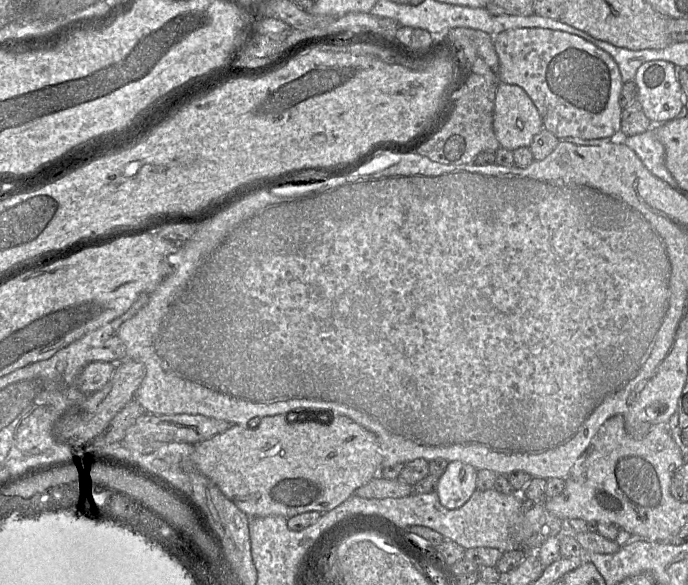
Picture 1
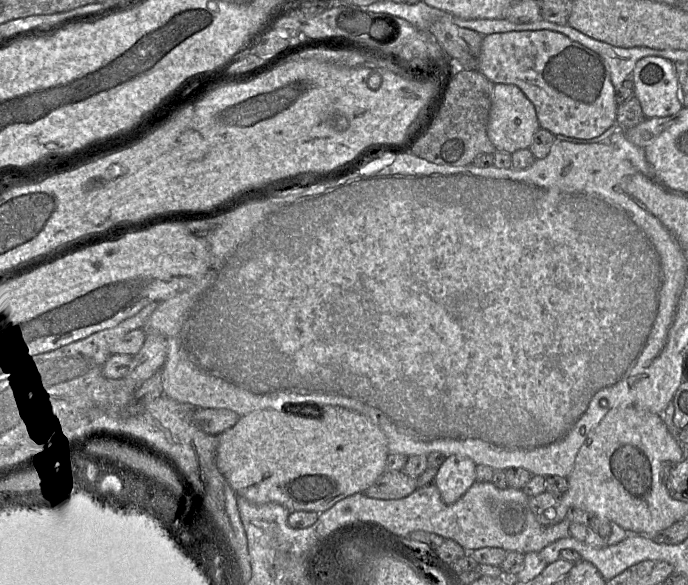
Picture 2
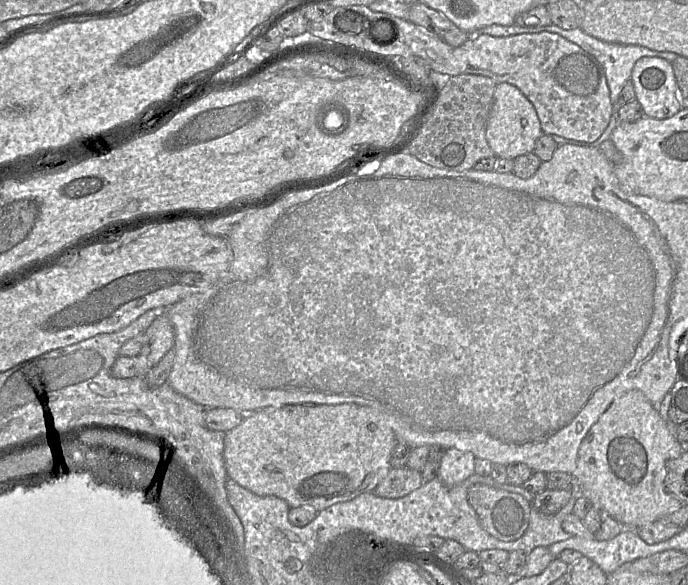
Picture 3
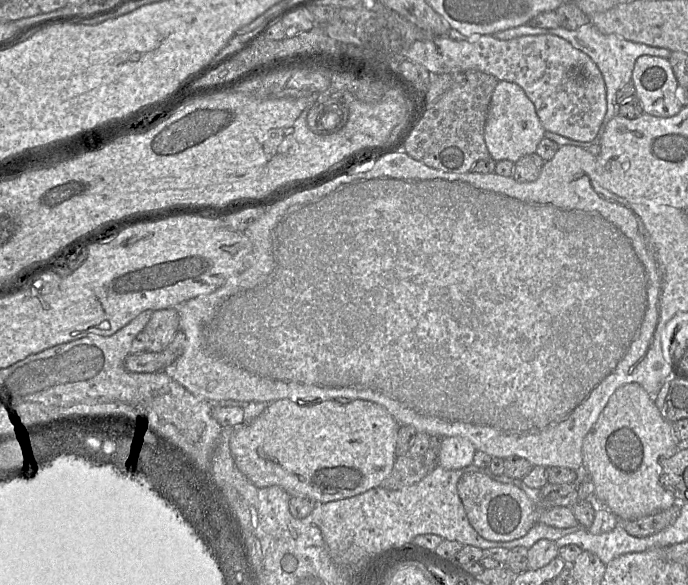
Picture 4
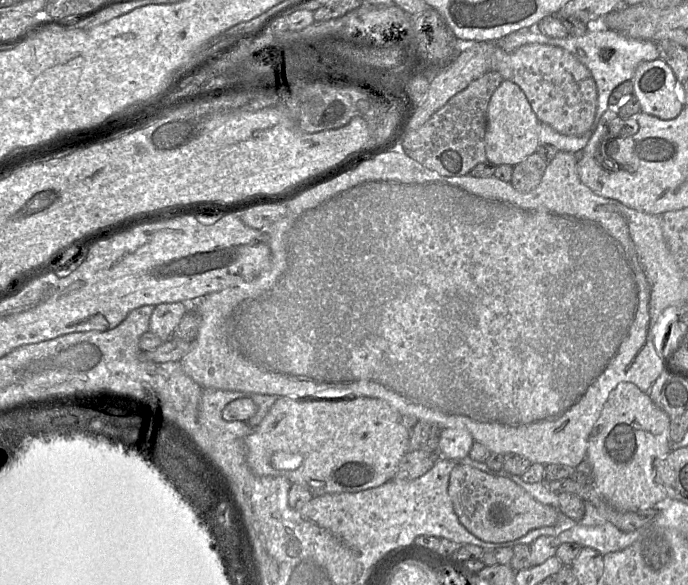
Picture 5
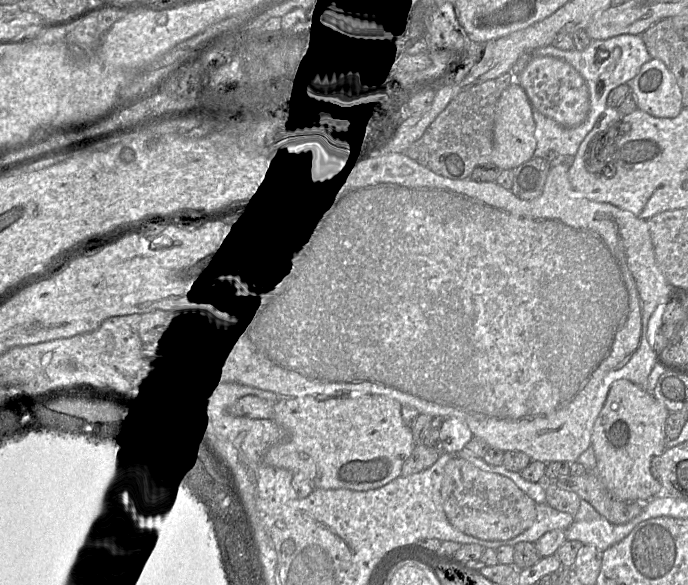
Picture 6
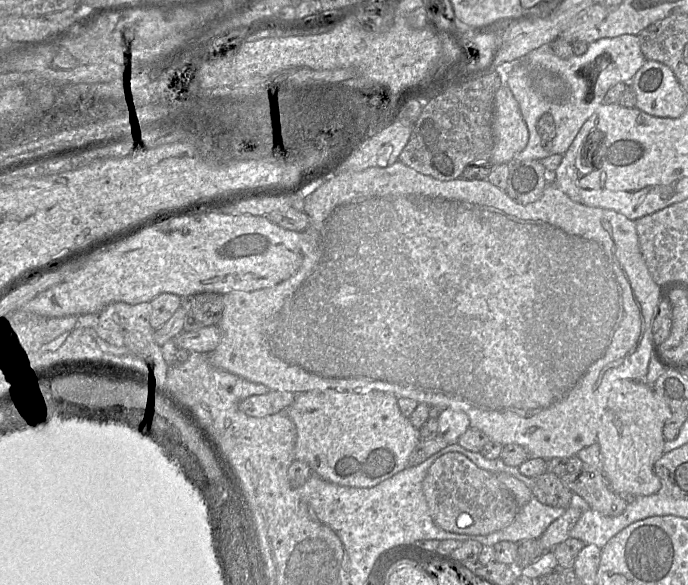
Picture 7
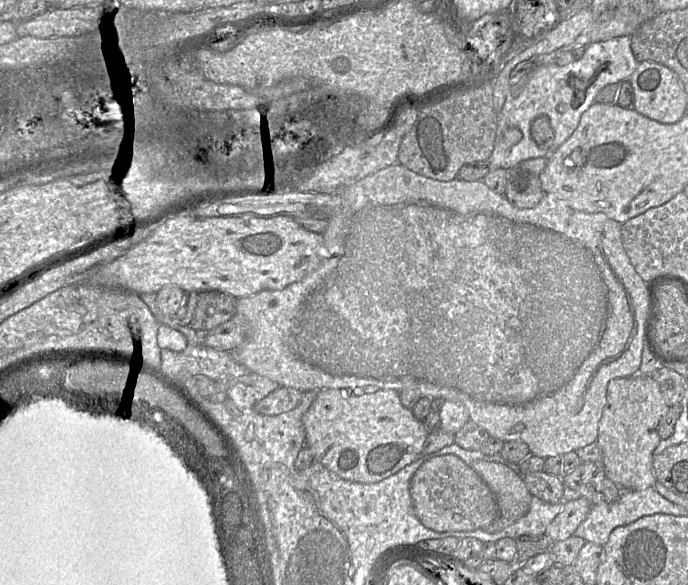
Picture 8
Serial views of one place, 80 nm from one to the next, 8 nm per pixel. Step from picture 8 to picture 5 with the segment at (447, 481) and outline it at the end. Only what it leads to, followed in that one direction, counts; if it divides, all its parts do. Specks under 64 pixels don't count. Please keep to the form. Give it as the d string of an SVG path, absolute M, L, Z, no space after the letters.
M469 465L453 468L448 492L462 525L475 537L490 543L519 539L533 529L553 526L559 519L556 507L540 503L511 479L492 476Z

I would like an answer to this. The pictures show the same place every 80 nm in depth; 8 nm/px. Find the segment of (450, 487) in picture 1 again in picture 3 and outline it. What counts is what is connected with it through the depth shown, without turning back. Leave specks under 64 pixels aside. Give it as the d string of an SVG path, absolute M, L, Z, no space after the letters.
M448 448L440 461L438 478L447 487L454 487L475 474L476 457L471 452Z

